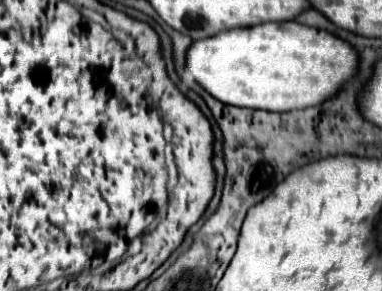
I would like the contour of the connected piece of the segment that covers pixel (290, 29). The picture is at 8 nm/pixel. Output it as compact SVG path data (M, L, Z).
M297 21L285 23L261 23L247 29L229 29L215 37L195 41L187 51L187 71L205 87L215 99L235 105L235 107L255 107L265 111L295 111L323 103L325 99L335 97L343 85L357 73L359 53L357 49L315 27L301 25Z

